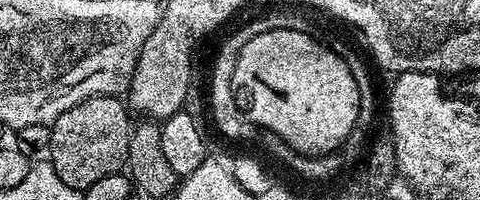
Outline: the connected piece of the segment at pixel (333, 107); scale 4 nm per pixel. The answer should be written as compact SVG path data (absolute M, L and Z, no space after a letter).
M281 26L272 30L270 33L260 34L256 38L252 38L250 42L242 50L240 50L238 61L236 62L233 87L240 90L243 88L246 91L246 96L250 99L250 110L248 108L248 119L258 125L267 133L274 133L282 139L288 146L295 149L306 156L320 157L330 153L337 153L350 136L350 131L354 132L357 129L358 108L360 107L360 90L356 90L356 78L352 78L352 70L348 70L348 66L342 60L341 55L336 51L333 52L330 48L325 48L322 44L317 44L312 37L306 32L297 32L294 28Z

